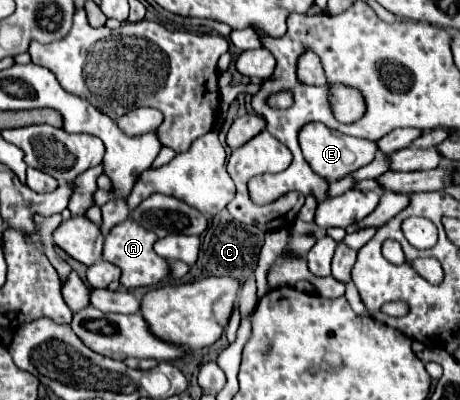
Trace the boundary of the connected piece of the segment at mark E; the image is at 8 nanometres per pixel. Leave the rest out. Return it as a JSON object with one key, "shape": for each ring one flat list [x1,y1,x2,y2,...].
{"shape":[[308,123,308,125,302,127,300,147,302,147,302,153,304,153,306,161,308,161,308,165,314,169,314,173,318,173,328,183,340,181,342,177,350,175,352,171,368,165,378,153,378,145,374,141,342,135,338,131,332,131,328,127,324,127,322,123]]}

